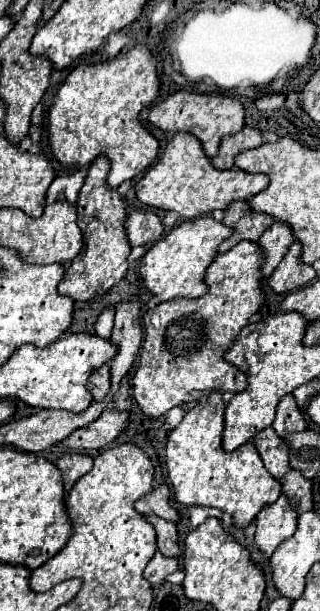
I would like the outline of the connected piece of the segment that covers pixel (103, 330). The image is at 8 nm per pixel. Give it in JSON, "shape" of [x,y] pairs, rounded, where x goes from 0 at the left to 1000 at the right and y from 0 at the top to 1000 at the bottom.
{"shape":[[[322,507],[303,530],[297,530],[297,543],[316,553],[341,553],[347,550],[347,537],[353,537],[353,507]]]}

